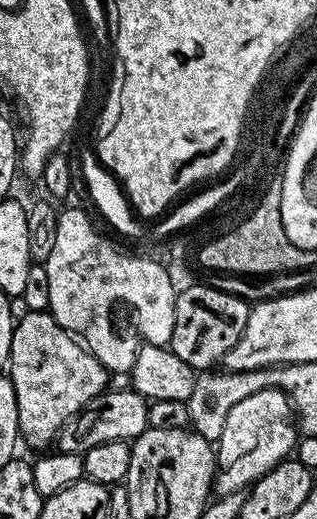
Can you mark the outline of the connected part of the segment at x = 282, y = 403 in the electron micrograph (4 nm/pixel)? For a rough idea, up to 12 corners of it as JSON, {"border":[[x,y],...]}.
{"border":[[282,391],[232,405],[216,441],[213,490],[245,492],[293,452]]}

